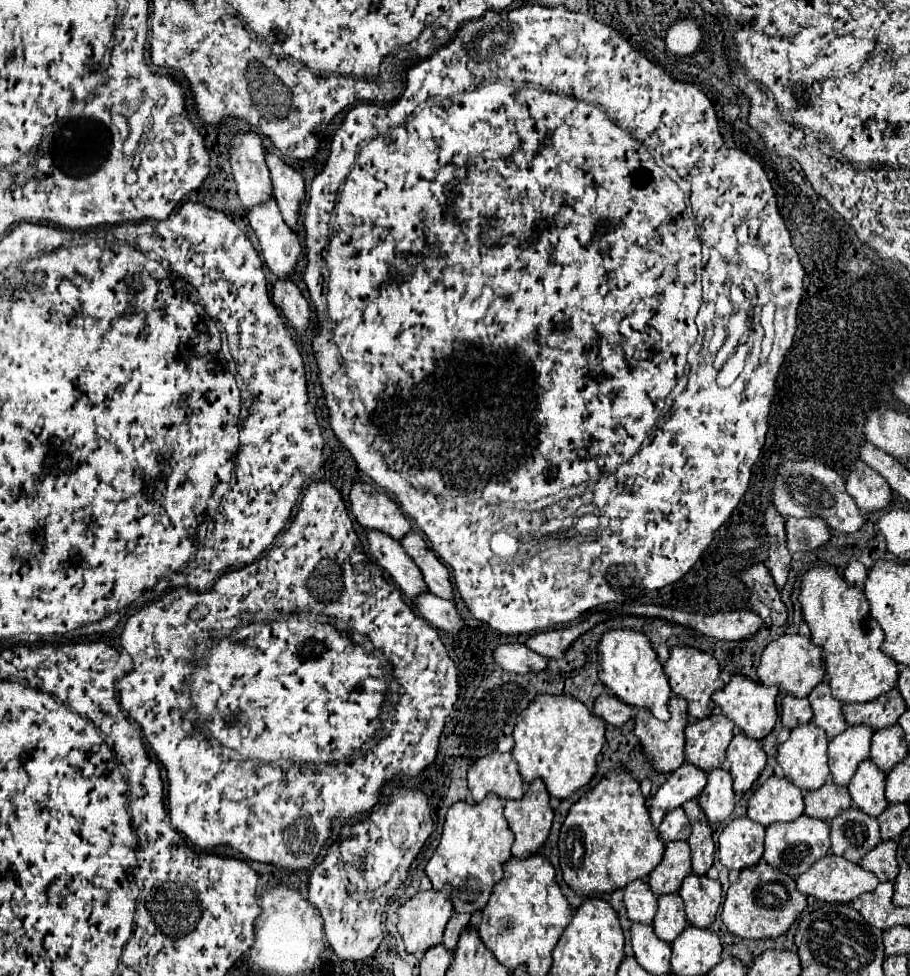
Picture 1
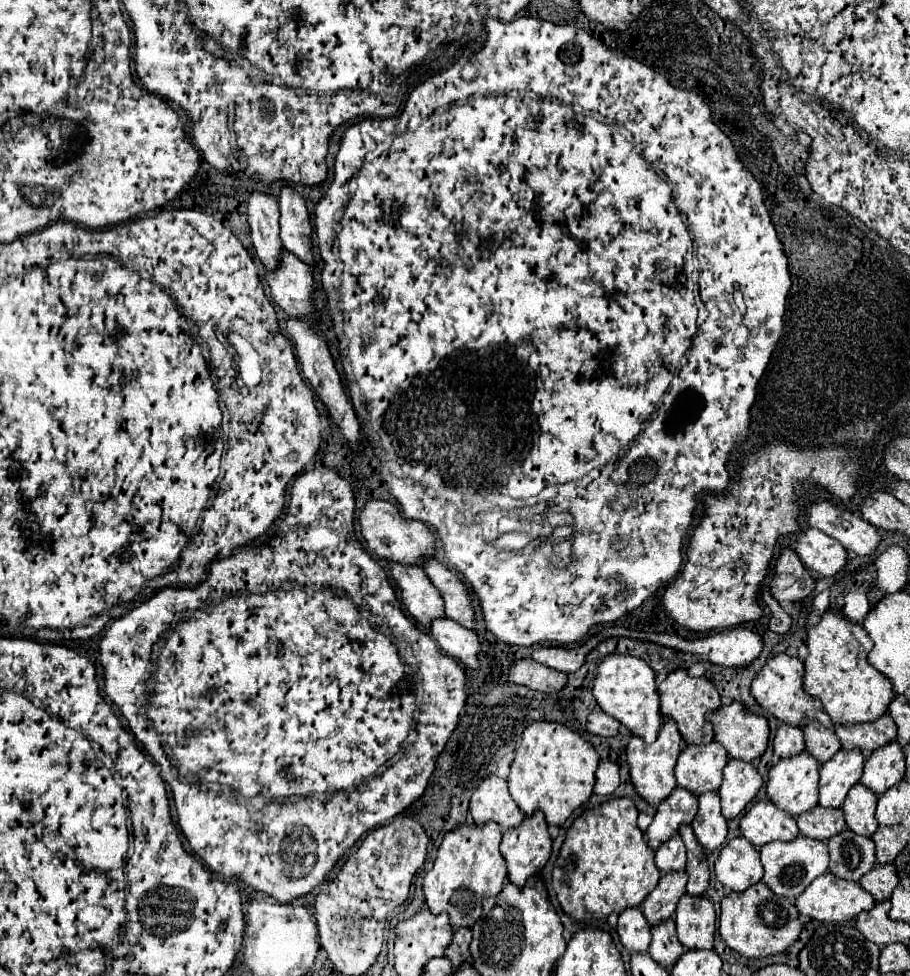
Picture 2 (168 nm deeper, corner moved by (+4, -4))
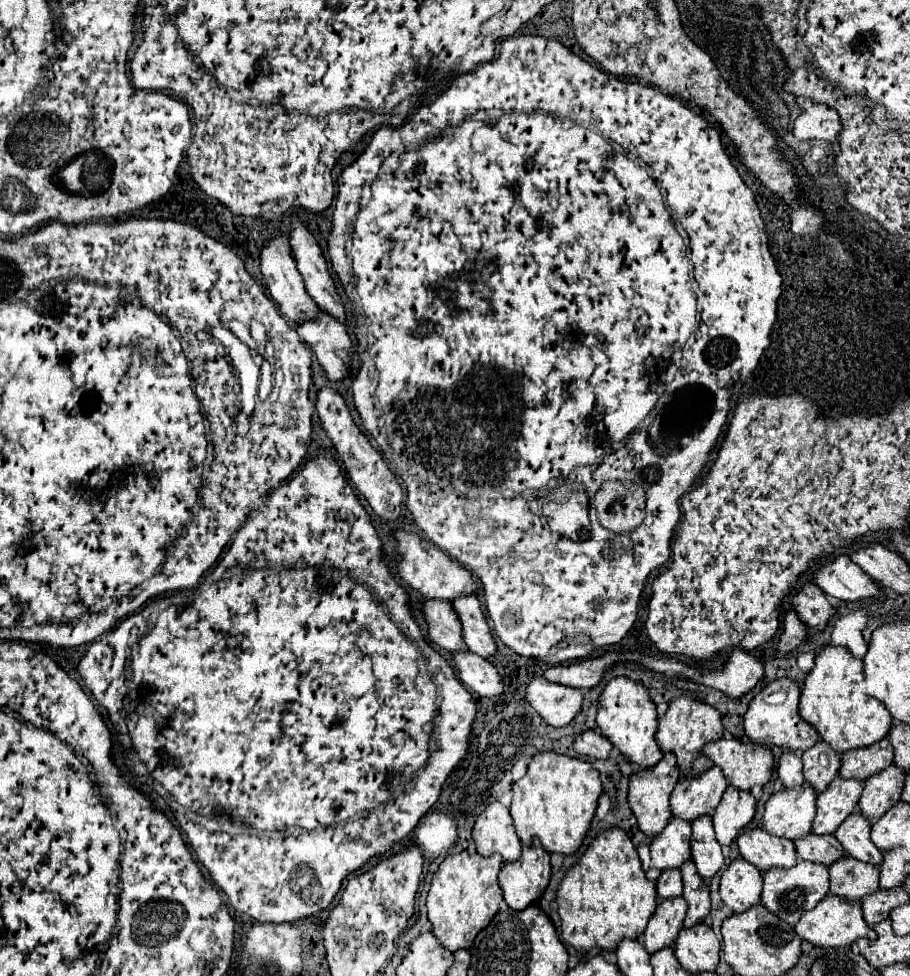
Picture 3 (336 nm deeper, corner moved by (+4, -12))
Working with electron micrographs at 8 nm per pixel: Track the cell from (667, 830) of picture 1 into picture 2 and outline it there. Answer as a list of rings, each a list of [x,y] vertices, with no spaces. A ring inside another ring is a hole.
[[[680,835],[672,837],[656,851],[656,867],[660,869],[660,873],[666,875],[666,873],[684,871],[684,865],[686,865],[686,851]]]

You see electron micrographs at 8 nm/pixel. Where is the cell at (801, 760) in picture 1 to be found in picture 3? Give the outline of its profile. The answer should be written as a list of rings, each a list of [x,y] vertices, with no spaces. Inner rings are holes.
[[[808,781],[794,789],[780,789],[766,801],[764,829],[772,835],[796,841],[810,833],[816,817],[816,793]]]

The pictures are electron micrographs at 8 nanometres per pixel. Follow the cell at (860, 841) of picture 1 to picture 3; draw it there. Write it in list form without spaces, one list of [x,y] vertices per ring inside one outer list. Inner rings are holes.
[[[850,855],[834,861],[830,867],[830,893],[858,901],[878,889],[878,867],[858,861]]]

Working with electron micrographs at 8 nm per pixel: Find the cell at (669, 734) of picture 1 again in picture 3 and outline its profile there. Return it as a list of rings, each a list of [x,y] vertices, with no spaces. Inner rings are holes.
[[[664,753],[664,757],[656,765],[646,767],[646,769],[638,769],[630,777],[628,803],[630,803],[632,813],[638,819],[640,829],[646,835],[650,835],[650,837],[658,835],[664,829],[664,825],[668,825],[668,821],[672,819],[672,813],[670,813],[670,793],[672,793],[672,789],[674,789],[678,779],[680,779],[680,769],[678,769],[674,753]]]

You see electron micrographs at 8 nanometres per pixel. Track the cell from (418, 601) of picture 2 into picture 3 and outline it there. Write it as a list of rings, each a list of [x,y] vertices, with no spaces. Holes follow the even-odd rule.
[[[424,599],[422,613],[428,627],[428,637],[442,649],[454,653],[468,649],[460,637],[460,621],[452,609],[450,601],[442,599]]]

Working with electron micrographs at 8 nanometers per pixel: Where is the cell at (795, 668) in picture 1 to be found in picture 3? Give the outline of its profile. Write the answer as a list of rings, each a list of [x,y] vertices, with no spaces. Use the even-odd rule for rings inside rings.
[[[776,679],[772,683],[766,683],[760,693],[750,701],[748,713],[744,717],[744,729],[750,741],[762,743],[762,745],[778,745],[788,747],[792,751],[806,751],[808,747],[816,745],[820,741],[820,735],[808,721],[804,721],[798,713],[798,697],[800,697],[800,685],[794,679]]]

